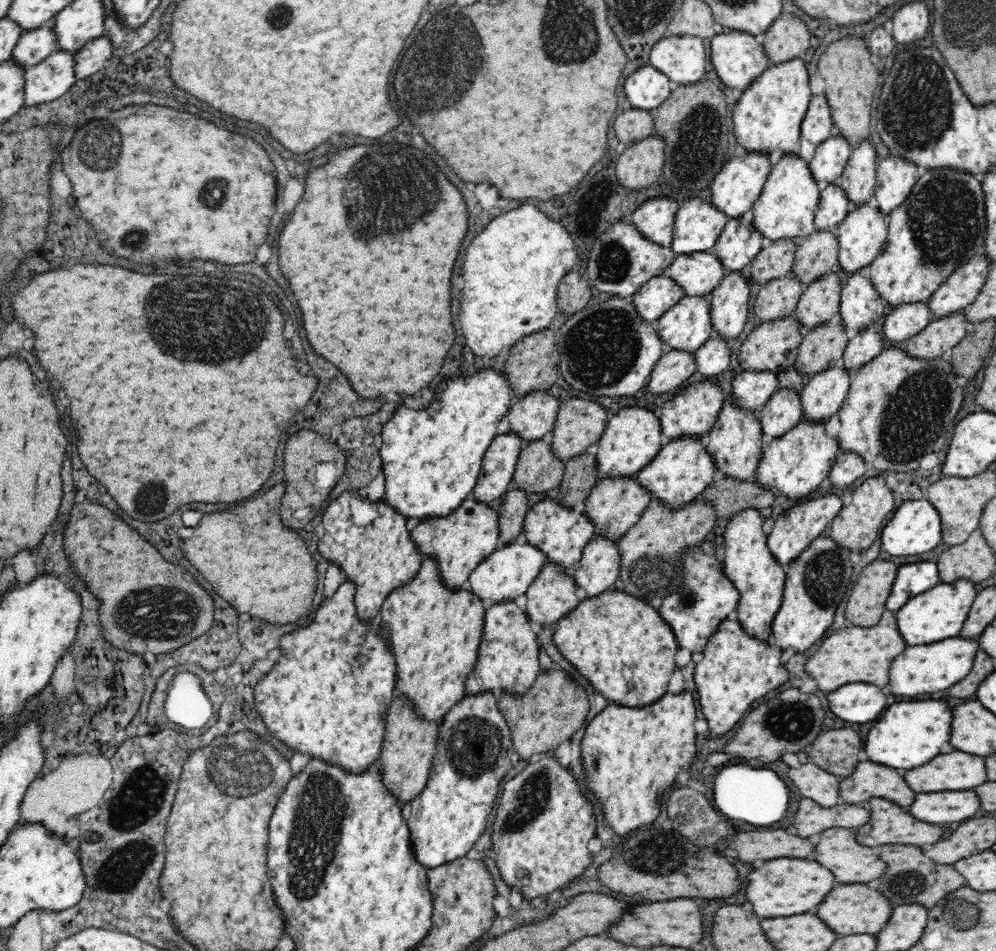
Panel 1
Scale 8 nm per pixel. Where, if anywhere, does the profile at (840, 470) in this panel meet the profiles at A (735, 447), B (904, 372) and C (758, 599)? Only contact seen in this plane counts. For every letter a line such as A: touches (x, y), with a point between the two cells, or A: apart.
A: apart
B: touches (855, 454)
C: apart

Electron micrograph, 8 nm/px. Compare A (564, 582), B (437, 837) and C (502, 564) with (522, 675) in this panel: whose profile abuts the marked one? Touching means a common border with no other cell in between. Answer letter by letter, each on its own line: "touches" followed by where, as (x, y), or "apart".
A: touches (529, 620)
B: touches (482, 692)
C: touches (500, 603)

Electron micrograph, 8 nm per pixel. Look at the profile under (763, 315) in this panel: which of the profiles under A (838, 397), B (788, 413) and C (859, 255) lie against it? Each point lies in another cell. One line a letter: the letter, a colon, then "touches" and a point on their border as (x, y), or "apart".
A: apart
B: apart
C: apart

